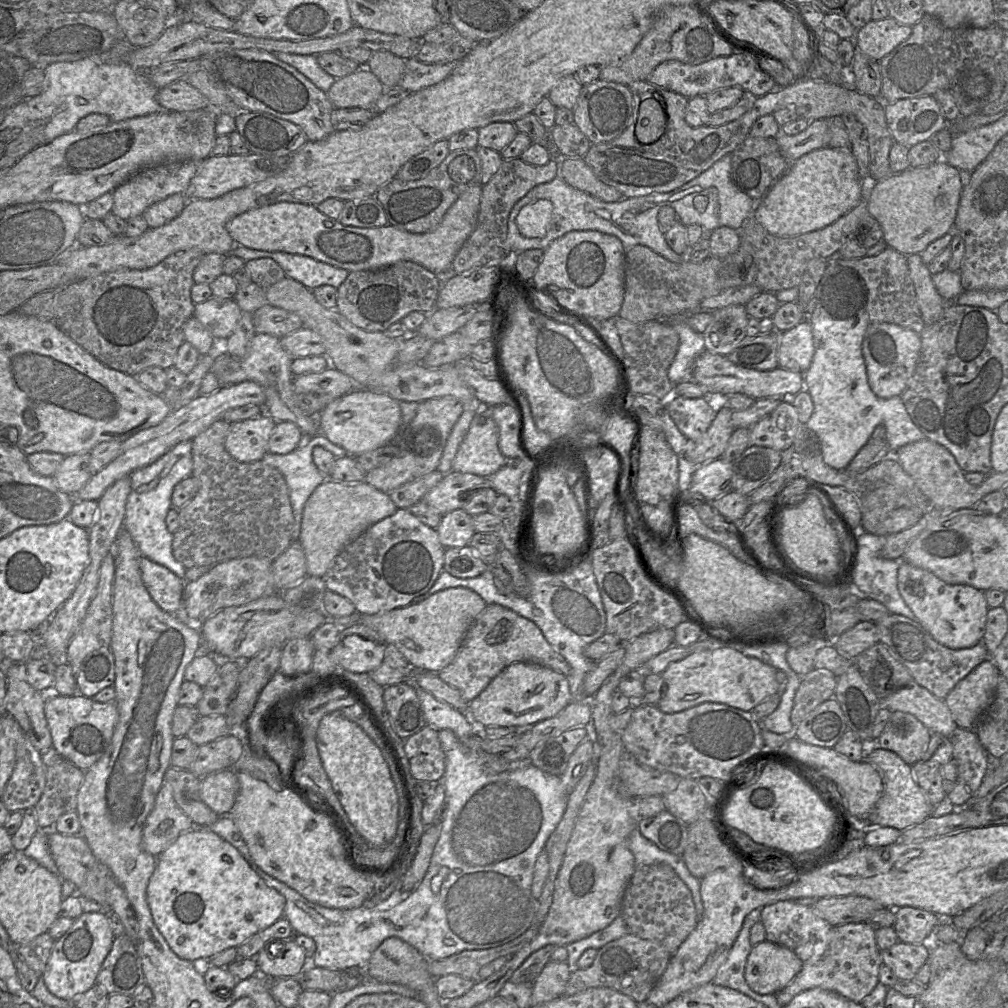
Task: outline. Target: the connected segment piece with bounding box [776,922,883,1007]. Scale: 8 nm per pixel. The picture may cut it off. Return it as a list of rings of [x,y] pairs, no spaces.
[[[859,922],[834,926],[830,931],[830,943],[824,956],[819,961],[803,963],[803,968],[796,977],[776,994],[777,1002],[784,1007],[799,993],[822,988],[860,1003],[879,983],[879,969],[882,964],[875,930],[869,925]]]

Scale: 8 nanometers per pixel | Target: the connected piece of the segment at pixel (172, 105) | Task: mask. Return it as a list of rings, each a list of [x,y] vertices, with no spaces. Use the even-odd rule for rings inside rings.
[[[184,80],[159,89],[156,100],[170,112],[188,112],[209,107],[207,99]]]

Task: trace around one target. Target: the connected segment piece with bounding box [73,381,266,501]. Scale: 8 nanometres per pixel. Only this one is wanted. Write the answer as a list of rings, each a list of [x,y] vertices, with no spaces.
[[[243,381],[235,385],[221,387],[210,395],[198,395],[185,406],[174,409],[158,425],[141,430],[122,442],[122,453],[99,472],[91,476],[84,487],[73,496],[75,501],[98,501],[105,490],[116,481],[130,476],[136,469],[152,464],[178,443],[187,440],[192,441],[213,423],[223,419],[224,414],[228,410],[245,405],[257,405],[263,408],[265,401],[264,389],[253,381]]]

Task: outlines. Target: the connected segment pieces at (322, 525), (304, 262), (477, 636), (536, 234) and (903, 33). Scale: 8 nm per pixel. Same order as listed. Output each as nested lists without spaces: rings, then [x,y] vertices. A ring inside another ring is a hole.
[[[327,478],[315,488],[303,509],[298,541],[306,557],[307,576],[323,577],[337,555],[351,541],[396,510],[387,493],[366,482],[341,483]]]
[[[235,246],[231,254],[245,262],[271,258],[279,264],[287,277],[300,282],[310,290],[322,285],[331,285],[338,289],[350,273],[345,269],[299,254],[260,251],[244,246]]]
[[[489,604],[466,632],[454,659],[438,676],[471,702],[503,669],[517,662],[545,666],[565,676],[571,672],[569,663],[550,646],[535,623],[503,606]]]
[[[544,201],[524,206],[516,217],[519,232],[526,238],[542,238],[550,230],[552,207]]]
[[[891,17],[871,20],[856,31],[854,44],[870,58],[880,61],[912,33],[912,26],[904,25]]]

